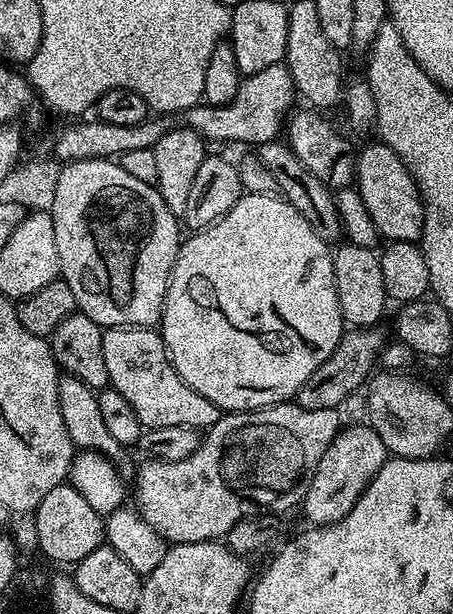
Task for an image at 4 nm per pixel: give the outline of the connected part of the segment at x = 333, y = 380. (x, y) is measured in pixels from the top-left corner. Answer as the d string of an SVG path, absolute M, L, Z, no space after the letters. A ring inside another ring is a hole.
M366 327L343 332L336 351L332 351L332 355L328 355L328 359L324 359L324 363L320 363L320 367L316 367L316 371L312 371L308 379L304 379L296 404L312 411L338 409L345 397L352 396L358 388L359 392L367 384L384 346L383 339L370 337L370 333L371 330Z

